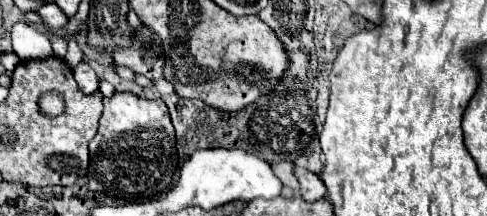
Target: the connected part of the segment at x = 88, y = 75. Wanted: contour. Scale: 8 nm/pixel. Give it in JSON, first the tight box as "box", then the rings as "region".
{"box":[74,62,98,94],"region":[[[80,62],[80,64],[74,68],[74,80],[76,80],[78,88],[80,88],[82,92],[86,92],[86,94],[98,90],[98,76],[96,76],[96,72],[94,72],[86,62]]]}

